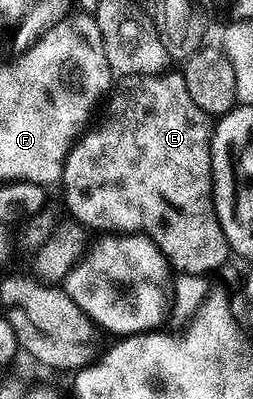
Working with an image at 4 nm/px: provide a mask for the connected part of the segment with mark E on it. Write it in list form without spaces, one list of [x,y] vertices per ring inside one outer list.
[[[183,72],[119,78],[107,94],[103,109],[100,122],[98,117],[87,132],[77,137],[64,160],[62,186],[64,201],[72,212],[71,220],[80,222],[89,231],[104,229],[100,231],[112,235],[146,236],[159,247],[177,274],[212,275],[230,257],[228,240],[218,223],[212,198],[214,121],[194,103],[190,91],[186,91]]]

